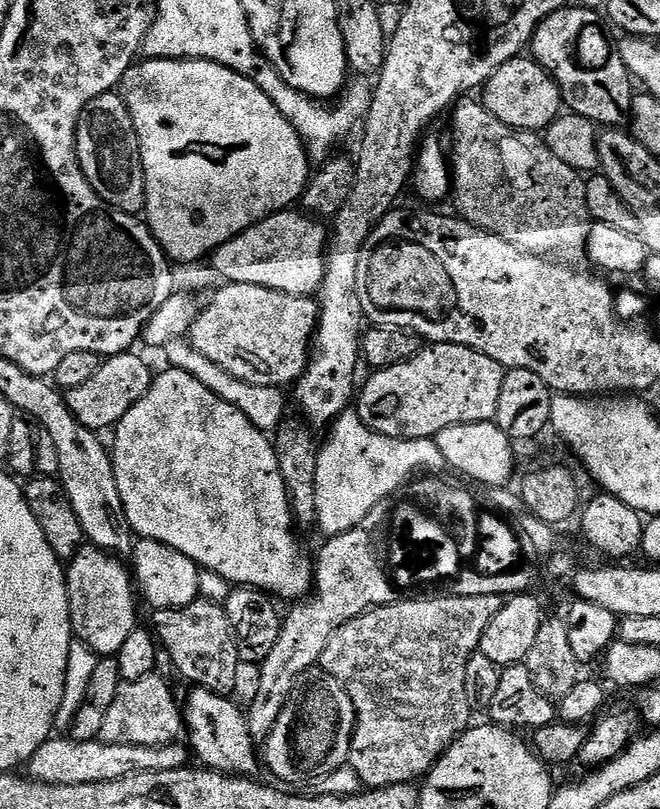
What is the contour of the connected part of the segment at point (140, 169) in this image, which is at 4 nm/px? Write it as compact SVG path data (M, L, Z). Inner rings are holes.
M110 91L88 105L76 131L76 153L80 159L80 169L90 186L115 211L129 214L145 211L148 199L140 139L123 95Z

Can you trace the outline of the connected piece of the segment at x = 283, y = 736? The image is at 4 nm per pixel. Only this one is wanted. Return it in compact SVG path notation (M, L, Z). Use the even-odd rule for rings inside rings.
M317 666L303 672L282 710L274 730L262 748L262 760L280 780L292 776L292 764L300 768L335 770L348 764L352 735L356 729L356 711L350 694L329 672Z

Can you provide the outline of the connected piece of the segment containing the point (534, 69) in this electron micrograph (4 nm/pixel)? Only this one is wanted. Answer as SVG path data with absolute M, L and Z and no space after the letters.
M517 58L506 62L489 78L482 89L482 103L487 112L506 122L506 126L519 128L521 132L540 134L545 131L546 126L561 117L566 101L564 93L548 71L541 64L537 64L535 59L524 59Z

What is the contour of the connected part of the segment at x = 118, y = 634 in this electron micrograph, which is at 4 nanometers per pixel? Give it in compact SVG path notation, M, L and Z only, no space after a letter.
M84 544L77 549L65 571L73 635L106 658L117 655L138 626L136 586L129 569L119 562L99 547Z

